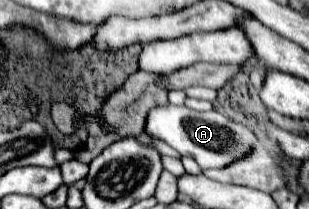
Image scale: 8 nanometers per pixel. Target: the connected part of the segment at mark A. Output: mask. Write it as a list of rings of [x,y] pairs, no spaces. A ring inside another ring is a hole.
[[[176,105],[154,107],[146,119],[146,131],[156,139],[166,141],[180,155],[194,157],[202,169],[226,167],[234,159],[240,159],[242,155],[246,155],[252,145],[256,145],[256,137],[252,135],[248,127],[234,123],[232,119],[226,119],[218,111],[198,113],[184,105],[182,107],[176,107]]]

